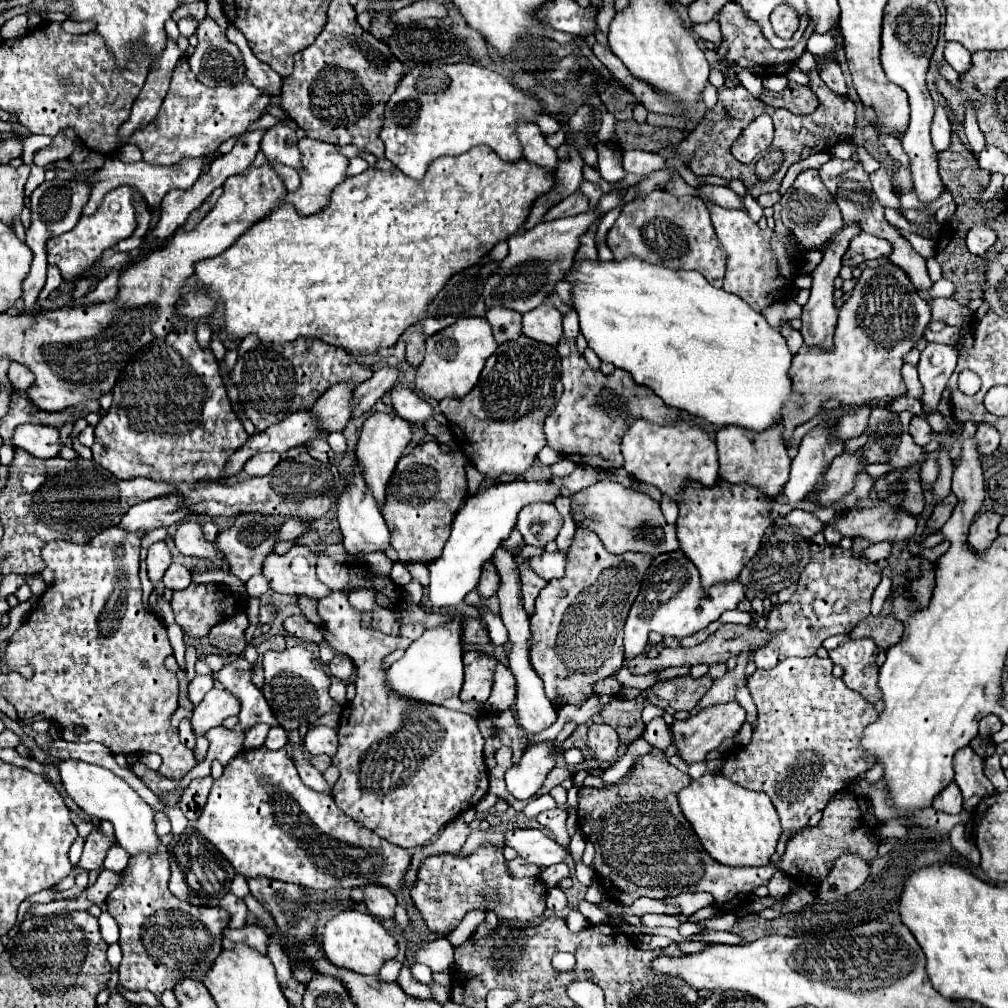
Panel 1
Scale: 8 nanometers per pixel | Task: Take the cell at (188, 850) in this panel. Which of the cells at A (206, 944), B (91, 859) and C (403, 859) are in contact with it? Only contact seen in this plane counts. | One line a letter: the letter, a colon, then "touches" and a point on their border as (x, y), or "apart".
A: touches (173, 894)
B: apart
C: touches (213, 847)

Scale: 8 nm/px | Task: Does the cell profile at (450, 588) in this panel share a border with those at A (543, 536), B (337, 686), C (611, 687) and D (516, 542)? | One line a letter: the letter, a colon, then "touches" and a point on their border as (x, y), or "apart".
A: touches (527, 504)
B: apart
C: apart
D: touches (508, 535)

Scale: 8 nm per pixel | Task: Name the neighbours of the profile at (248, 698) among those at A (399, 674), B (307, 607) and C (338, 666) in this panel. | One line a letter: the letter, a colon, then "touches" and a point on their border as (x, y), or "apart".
A: apart
B: apart
C: apart

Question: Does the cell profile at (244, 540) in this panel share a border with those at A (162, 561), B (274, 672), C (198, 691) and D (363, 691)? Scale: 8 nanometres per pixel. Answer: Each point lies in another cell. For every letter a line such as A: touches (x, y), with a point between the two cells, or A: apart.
A: apart
B: apart
C: apart
D: touches (277, 529)

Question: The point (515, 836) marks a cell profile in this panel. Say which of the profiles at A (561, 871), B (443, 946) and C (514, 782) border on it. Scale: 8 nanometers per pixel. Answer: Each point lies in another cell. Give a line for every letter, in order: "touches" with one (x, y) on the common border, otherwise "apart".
A: touches (552, 865)
B: apart
C: apart

